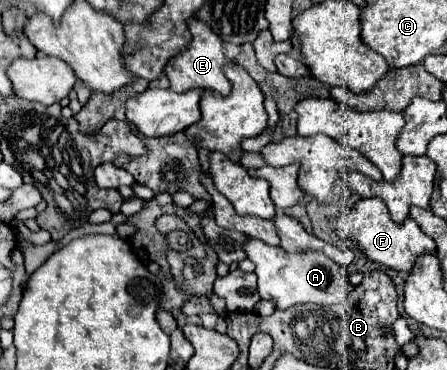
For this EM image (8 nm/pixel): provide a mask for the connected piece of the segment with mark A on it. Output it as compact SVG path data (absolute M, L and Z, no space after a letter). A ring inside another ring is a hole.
M247 238L243 244L247 258L255 264L255 274L259 280L259 294L263 300L275 300L279 310L291 308L295 304L341 304L353 290L341 268L329 260L323 252L285 252L281 246L267 246L257 238Z

